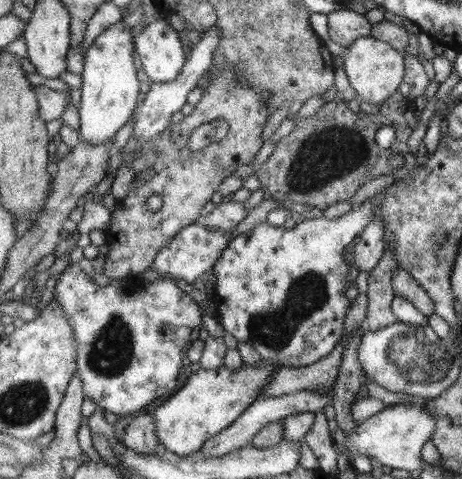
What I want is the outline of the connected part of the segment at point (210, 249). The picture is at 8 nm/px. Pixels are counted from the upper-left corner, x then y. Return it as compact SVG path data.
M192 223L179 230L179 233L164 247L154 259L153 266L158 272L164 274L160 279L170 279L174 277L182 278L188 283L194 282L204 273L213 270L215 262L221 257L222 251L227 247L230 232L213 231L207 229L204 224Z

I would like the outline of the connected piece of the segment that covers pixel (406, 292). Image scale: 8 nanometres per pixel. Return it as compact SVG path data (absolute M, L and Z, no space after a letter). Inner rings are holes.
M401 267L394 271L391 281L395 296L408 299L408 302L411 302L430 320L430 315L435 312L435 308L429 294L420 286L420 283Z

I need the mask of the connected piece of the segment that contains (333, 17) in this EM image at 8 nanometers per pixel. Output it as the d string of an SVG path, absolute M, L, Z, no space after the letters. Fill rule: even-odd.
M347 8L327 14L329 39L342 47L348 47L358 37L370 35L372 25L365 15Z

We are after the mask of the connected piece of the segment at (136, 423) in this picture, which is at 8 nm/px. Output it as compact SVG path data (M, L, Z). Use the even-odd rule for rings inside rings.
M148 414L138 418L134 416L122 436L122 443L138 454L148 455L163 451L154 432L154 418Z

